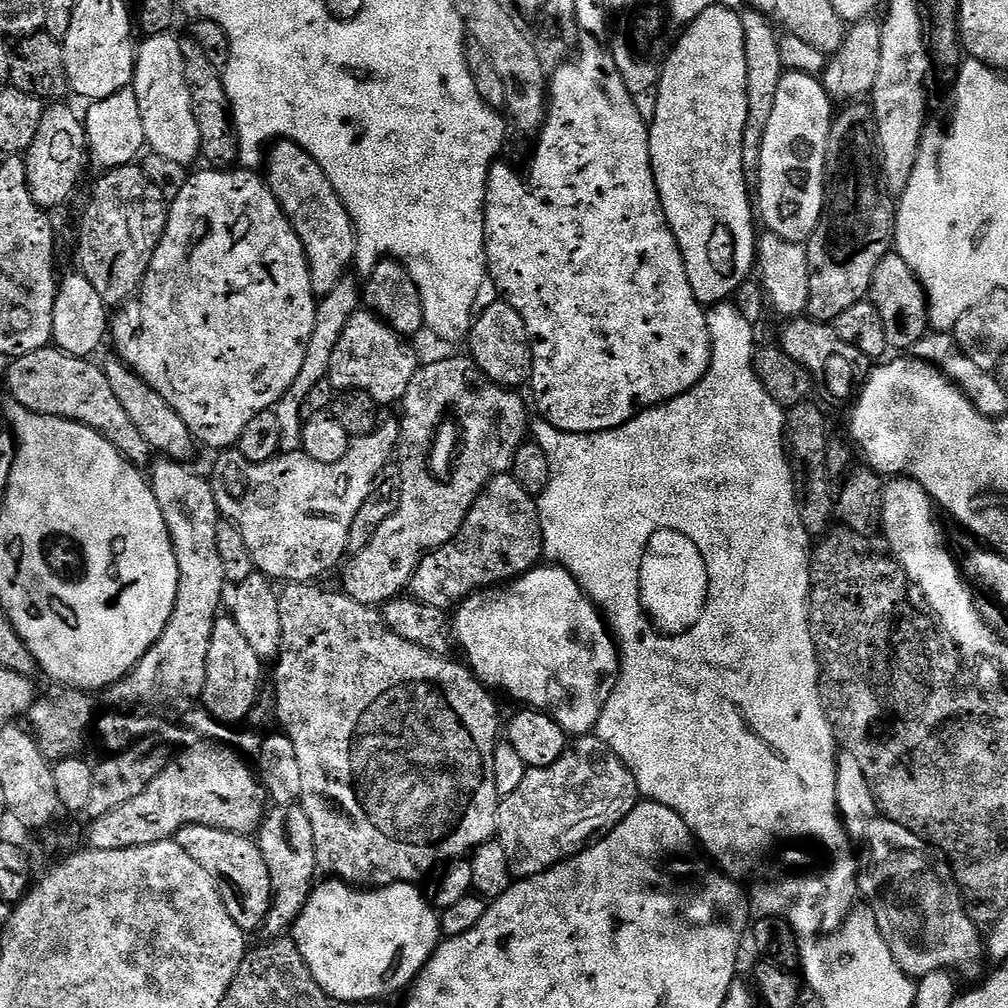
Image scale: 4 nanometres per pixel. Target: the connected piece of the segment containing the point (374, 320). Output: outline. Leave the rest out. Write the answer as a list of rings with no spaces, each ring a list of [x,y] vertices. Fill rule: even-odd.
[[[361,310],[353,314],[350,322],[346,322],[346,330],[342,330],[342,338],[338,338],[338,346],[334,348],[334,358],[330,358],[330,370],[327,380],[338,390],[355,390],[370,394],[377,404],[387,406],[403,401],[406,386],[410,386],[410,378],[419,370],[422,363],[421,357],[416,357],[416,352],[411,348],[409,341],[399,336],[395,329],[385,324],[375,312]]]

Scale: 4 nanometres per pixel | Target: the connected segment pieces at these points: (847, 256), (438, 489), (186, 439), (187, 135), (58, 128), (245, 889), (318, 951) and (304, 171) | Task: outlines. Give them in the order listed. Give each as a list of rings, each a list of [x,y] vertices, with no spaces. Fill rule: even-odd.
[[[849,102],[835,113],[828,143],[828,170],[826,173],[826,203],[820,216],[820,225],[807,241],[810,262],[810,302],[807,315],[821,322],[835,322],[838,314],[850,310],[858,301],[865,299],[872,291],[874,270],[878,262],[893,251],[896,238],[896,209],[893,189],[890,187],[880,161],[880,143],[876,113],[868,102]]]
[[[487,380],[475,384],[471,391],[472,404],[470,400],[470,407],[459,417],[464,427],[464,449],[452,472],[452,481],[449,484],[429,482],[422,486],[419,494],[405,494],[396,513],[378,526],[370,546],[355,553],[352,561],[347,561],[342,590],[350,598],[369,606],[383,606],[397,599],[403,593],[400,591],[411,585],[425,556],[446,546],[460,533],[468,511],[476,505],[484,487],[496,476],[511,473],[514,458],[529,439],[530,432],[522,432],[522,438],[518,440],[498,438],[498,426],[502,424],[500,418],[504,418],[502,408],[508,400],[504,385]]]
[[[117,359],[110,361],[109,364],[105,363],[103,369],[110,378],[110,386],[114,386],[114,394],[118,394],[118,400],[122,402],[122,406],[126,406],[130,418],[134,418],[134,424],[142,430],[142,434],[153,449],[160,451],[161,448],[164,451],[161,453],[165,457],[175,458],[181,462],[191,461],[194,437],[186,422],[182,422],[182,418],[172,409],[170,402],[166,402],[162,394],[158,394],[158,390],[147,384],[123,359]]]
[[[172,34],[150,36],[136,53],[135,89],[140,95],[146,144],[172,164],[192,164],[201,155],[198,118],[192,101],[192,86],[186,76],[180,40]]]
[[[56,102],[45,107],[42,126],[26,153],[28,162],[28,185],[34,194],[34,202],[45,210],[60,208],[72,196],[84,164],[89,163],[88,135],[84,129],[81,113],[75,112],[68,102]]]
[[[187,824],[174,837],[176,844],[210,874],[220,886],[220,897],[230,910],[230,918],[238,922],[245,934],[259,933],[264,926],[264,919],[270,910],[272,901],[272,883],[270,882],[270,866],[266,866],[266,858],[262,854],[259,843],[255,839],[238,832],[227,832],[214,826]]]
[[[335,878],[325,879],[313,887],[310,898],[290,933],[295,940],[310,974],[333,1001],[345,1000],[354,1006],[363,1000],[383,1001],[383,996],[396,996],[411,989],[426,962],[441,943],[440,917],[429,897],[419,892],[416,884],[387,884],[385,888],[361,890]]]
[[[289,140],[273,143],[266,156],[267,168],[268,187],[294,226],[308,256],[312,289],[317,297],[326,297],[334,286],[346,279],[348,267],[356,260],[356,227],[322,166],[318,166],[302,146]]]

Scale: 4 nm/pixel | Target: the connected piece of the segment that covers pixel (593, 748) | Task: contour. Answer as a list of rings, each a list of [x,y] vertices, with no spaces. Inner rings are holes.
[[[595,734],[579,737],[564,756],[550,767],[529,768],[518,790],[501,799],[498,842],[506,850],[508,869],[513,877],[527,878],[542,874],[564,860],[577,856],[601,834],[623,822],[640,799],[634,774],[621,762],[618,754],[614,754],[614,750],[610,750],[610,746],[606,746],[606,742],[602,742]]]

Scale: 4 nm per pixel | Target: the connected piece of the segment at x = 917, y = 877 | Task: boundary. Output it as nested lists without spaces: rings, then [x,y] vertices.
[[[841,751],[836,761],[836,805],[849,837],[858,844],[860,840],[864,847],[864,853],[861,856],[859,853],[858,856],[858,892],[872,911],[886,946],[890,946],[890,954],[894,954],[894,962],[898,962],[906,975],[913,978],[921,978],[940,969],[974,967],[979,962],[980,955],[985,955],[986,944],[982,934],[980,938],[981,929],[964,910],[964,897],[960,895],[955,883],[947,879],[944,881],[940,877],[940,872],[932,861],[930,845],[918,834],[906,830],[906,826],[881,814],[866,782],[866,774],[862,774],[862,766],[858,766],[854,754],[846,751]]]

